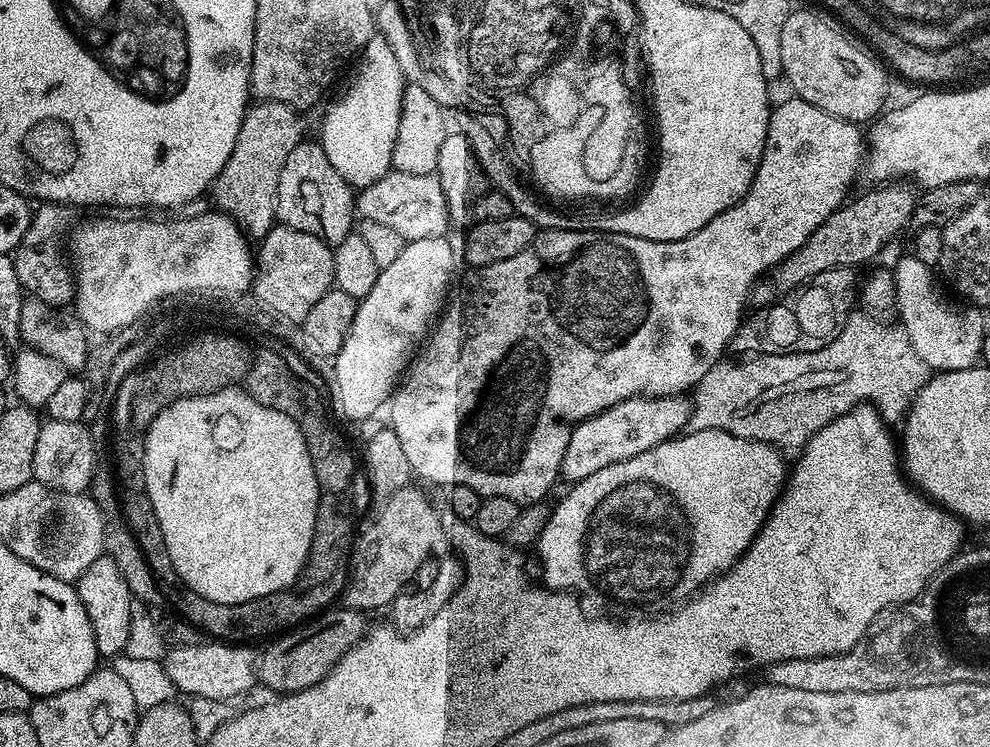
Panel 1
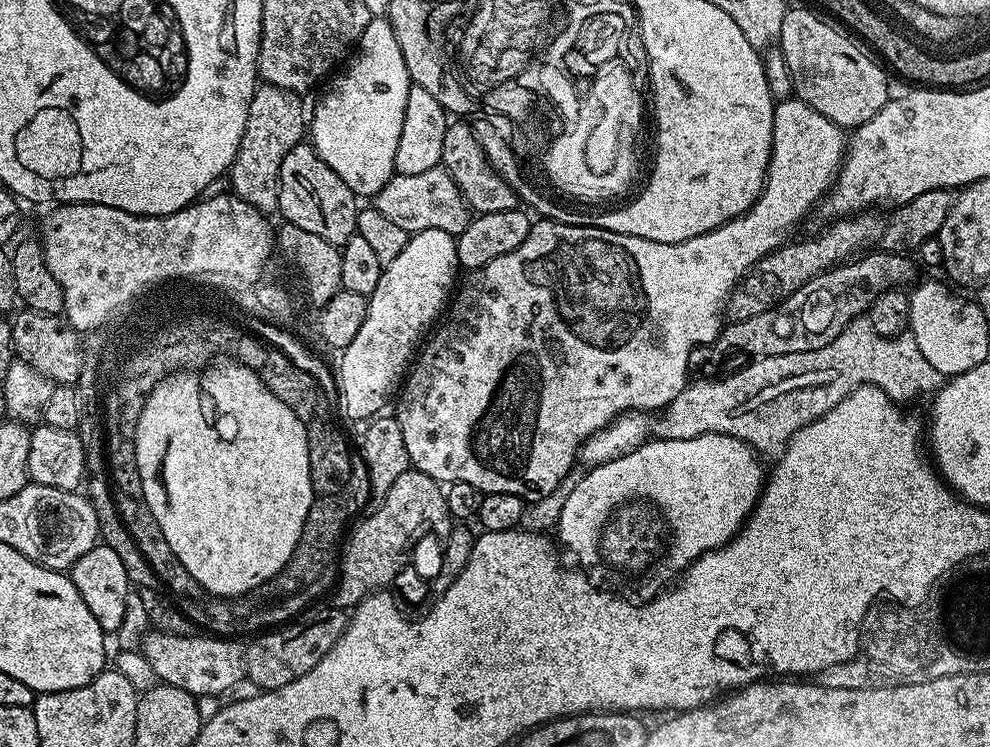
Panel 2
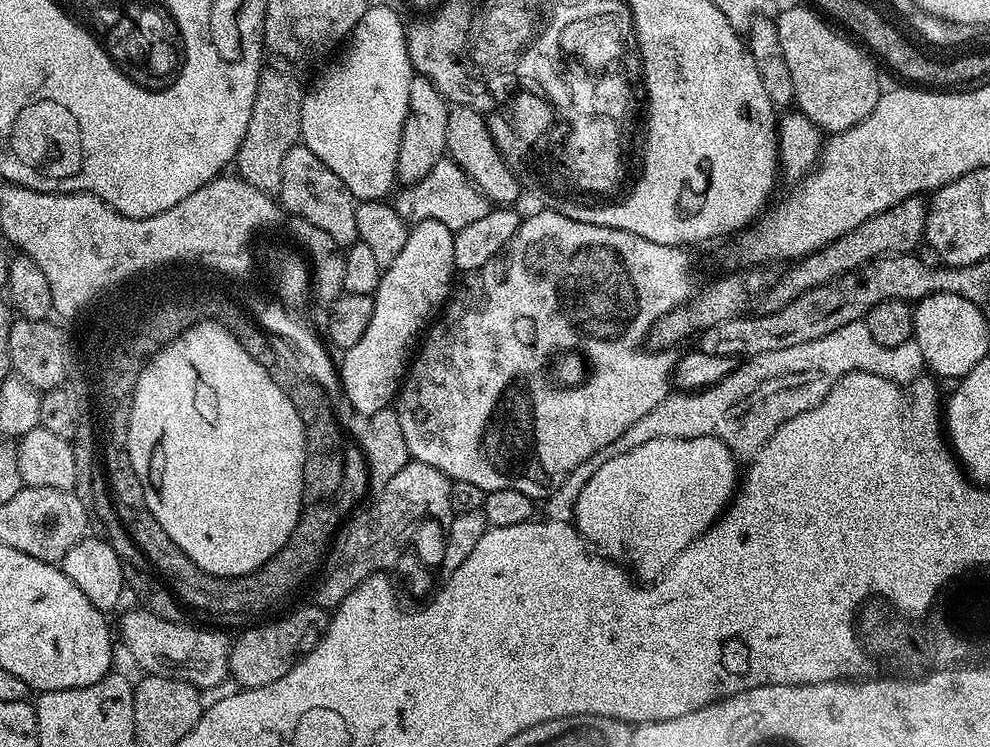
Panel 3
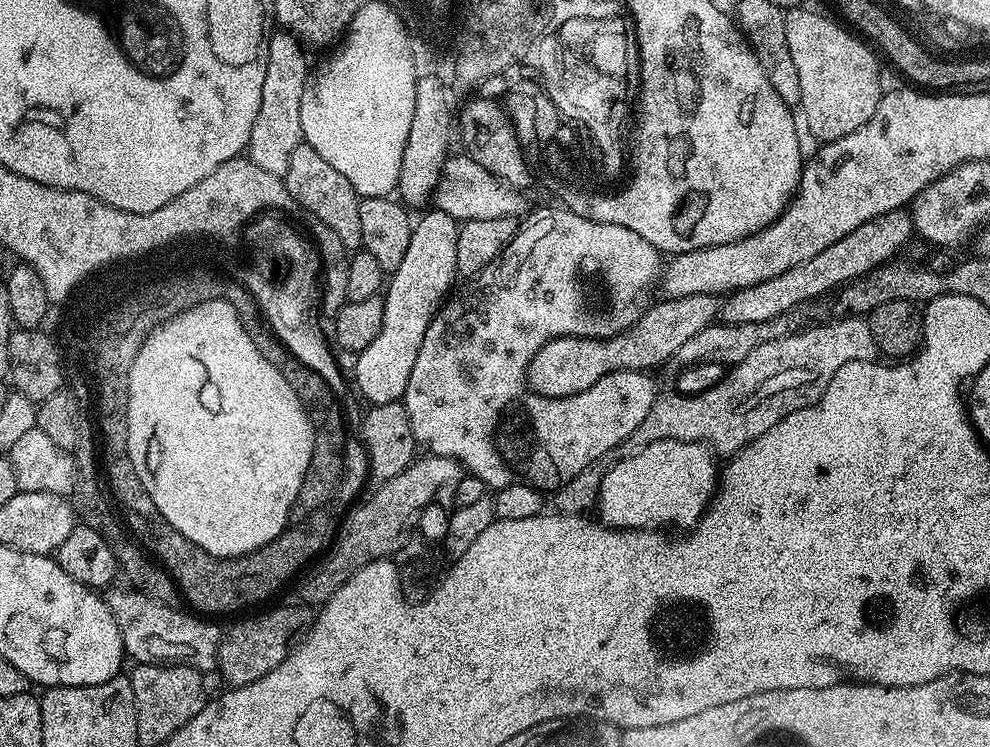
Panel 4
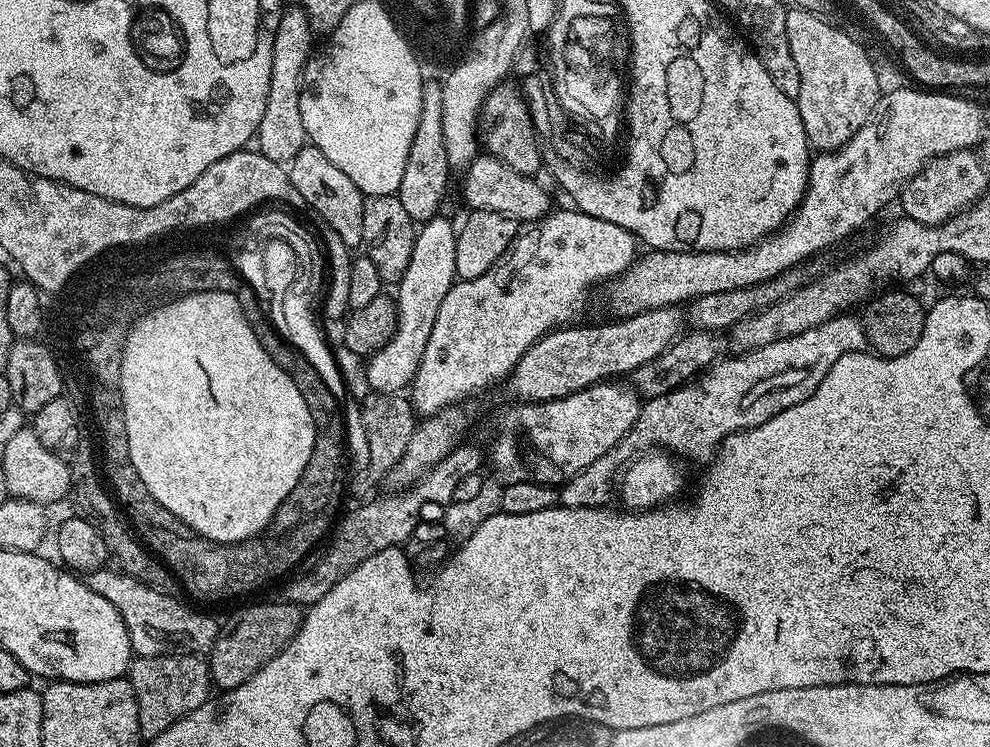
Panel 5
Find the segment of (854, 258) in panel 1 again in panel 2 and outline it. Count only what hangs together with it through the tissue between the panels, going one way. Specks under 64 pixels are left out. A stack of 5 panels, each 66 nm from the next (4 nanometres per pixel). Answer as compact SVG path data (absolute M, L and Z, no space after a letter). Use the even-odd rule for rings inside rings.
M867 211L854 216L841 216L839 220L831 221L827 225L829 228L822 229L817 236L812 236L809 240L800 240L797 244L786 243L766 258L762 258L757 264L752 265L744 279L730 294L726 309L727 319L733 321L754 318L754 314L762 314L775 304L780 304L814 277L871 249L879 241L882 231L882 220L872 215L876 214Z

